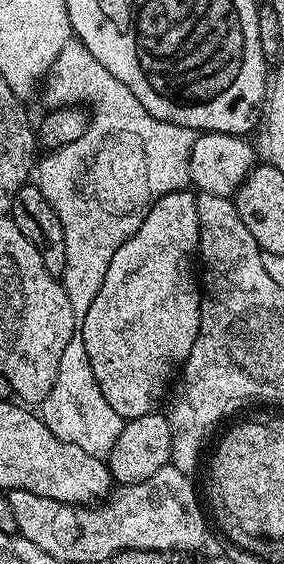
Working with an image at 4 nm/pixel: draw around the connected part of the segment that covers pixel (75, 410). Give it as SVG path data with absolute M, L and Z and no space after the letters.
M74 334L67 350L63 350L63 358L59 358L59 374L55 374L55 386L51 386L49 397L41 401L39 415L55 438L71 442L71 446L79 446L87 450L87 454L105 458L111 446L115 446L115 438L119 438L125 421L111 410L107 398L103 398L103 390L99 390L99 382L95 382L87 358L87 346L83 346L80 334Z

